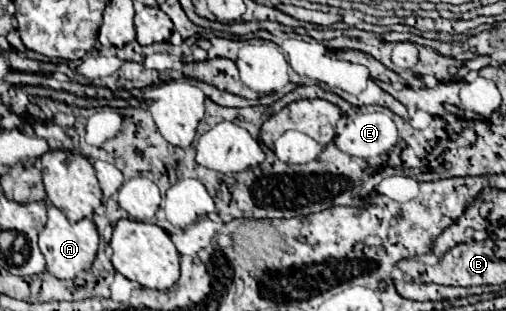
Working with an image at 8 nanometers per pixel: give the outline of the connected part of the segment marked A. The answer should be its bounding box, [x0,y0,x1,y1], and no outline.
[38,205,98,279]

